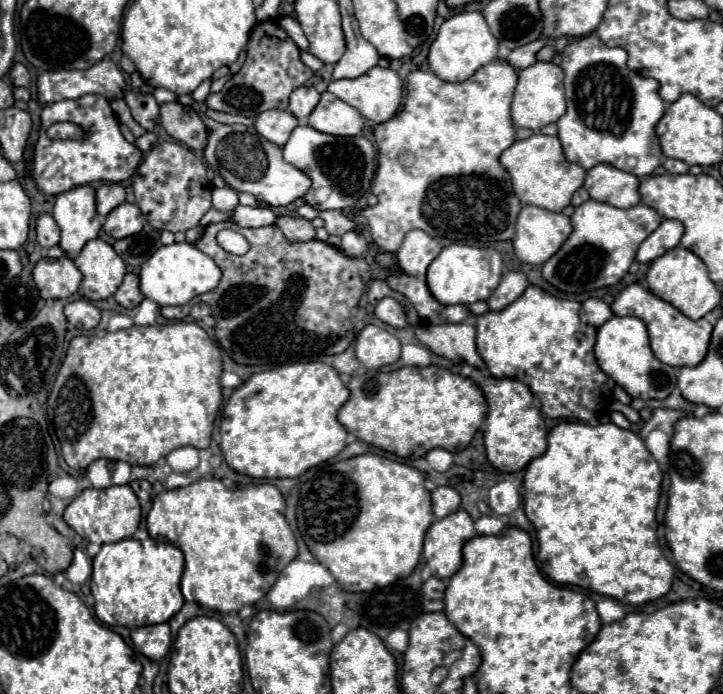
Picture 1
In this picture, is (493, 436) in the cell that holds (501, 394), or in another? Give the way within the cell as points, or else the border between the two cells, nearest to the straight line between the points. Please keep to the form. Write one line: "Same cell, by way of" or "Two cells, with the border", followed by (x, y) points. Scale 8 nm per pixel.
Same cell, by way of (492, 435)

